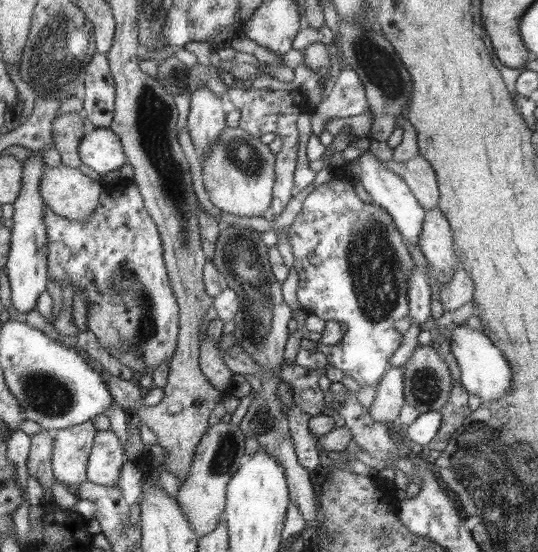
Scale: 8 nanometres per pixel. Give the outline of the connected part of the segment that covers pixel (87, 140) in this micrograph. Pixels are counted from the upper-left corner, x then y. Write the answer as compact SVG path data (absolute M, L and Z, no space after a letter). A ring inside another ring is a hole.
M90 127L79 144L81 161L100 175L120 169L126 164L123 143L119 135L104 127Z

